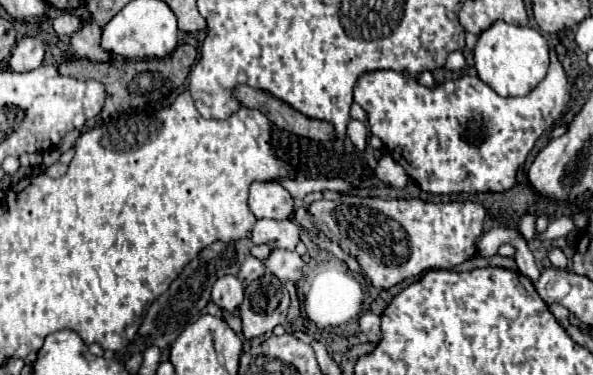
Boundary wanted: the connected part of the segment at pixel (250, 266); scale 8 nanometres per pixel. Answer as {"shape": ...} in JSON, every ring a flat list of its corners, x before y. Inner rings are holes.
{"shape":[[249,256,247,262,243,262,243,266,241,266,239,278,243,278,245,282,253,282,255,278,261,278,263,274,265,274,265,264,263,264,263,260,257,260,257,258]]}

